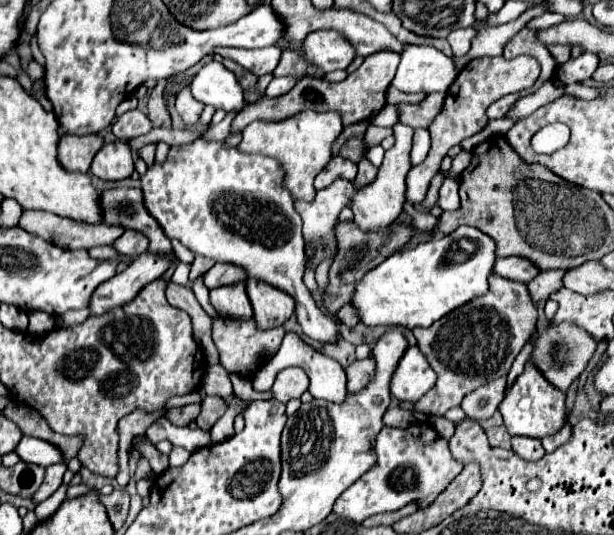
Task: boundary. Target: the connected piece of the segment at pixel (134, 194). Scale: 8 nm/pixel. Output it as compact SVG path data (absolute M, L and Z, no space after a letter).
M110 189L102 193L102 209L106 225L122 225L144 233L150 239L152 253L172 253L170 239L162 233L162 227L148 215L142 203L140 189Z

